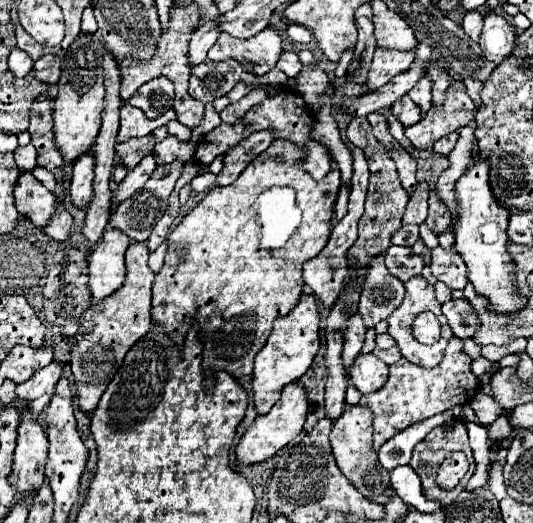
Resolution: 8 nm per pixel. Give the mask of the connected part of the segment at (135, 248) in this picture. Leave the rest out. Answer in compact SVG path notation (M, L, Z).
M133 242L127 248L125 264L127 264L127 278L123 286L111 294L109 298L101 302L93 302L85 314L81 314L81 328L75 336L75 346L71 352L71 370L77 382L77 394L79 394L79 406L83 412L91 412L99 398L103 396L105 388L117 374L117 368L121 368L121 362L125 354L135 346L137 340L145 332L151 330L151 284L155 278L155 272L147 266L149 248L147 242Z

